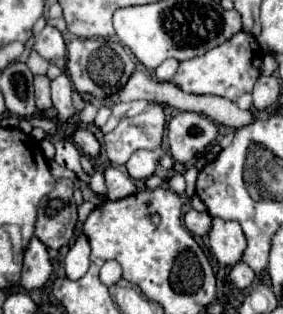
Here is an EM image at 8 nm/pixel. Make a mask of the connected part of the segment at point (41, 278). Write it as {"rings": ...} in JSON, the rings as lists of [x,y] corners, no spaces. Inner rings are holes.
{"rings":[[[32,238],[28,244],[28,250],[24,252],[24,268],[22,268],[20,286],[26,292],[34,288],[42,288],[50,280],[52,272],[54,268],[52,268],[46,246],[38,238]]]}

